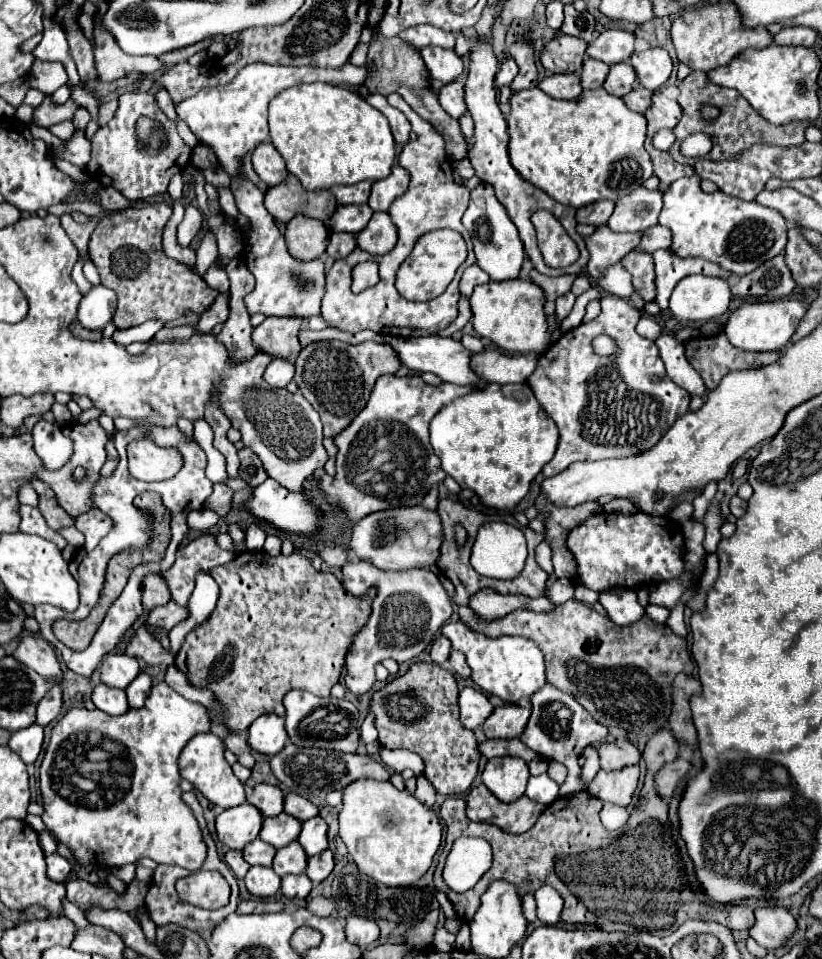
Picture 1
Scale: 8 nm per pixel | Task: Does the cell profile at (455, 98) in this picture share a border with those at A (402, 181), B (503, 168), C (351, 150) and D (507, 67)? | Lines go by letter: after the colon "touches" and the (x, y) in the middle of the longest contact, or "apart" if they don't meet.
A: apart
B: touches (464, 96)
C: apart
D: apart

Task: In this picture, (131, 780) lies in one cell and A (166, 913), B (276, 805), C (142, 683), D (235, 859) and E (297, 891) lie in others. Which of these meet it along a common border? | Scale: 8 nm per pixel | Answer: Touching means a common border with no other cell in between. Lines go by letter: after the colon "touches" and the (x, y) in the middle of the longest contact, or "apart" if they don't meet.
A: touches (199, 827)
B: apart
C: touches (145, 700)
D: apart
E: apart

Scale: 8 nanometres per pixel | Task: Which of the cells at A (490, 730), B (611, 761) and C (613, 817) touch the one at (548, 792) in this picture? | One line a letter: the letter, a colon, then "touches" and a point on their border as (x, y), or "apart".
A: apart
B: apart
C: apart

